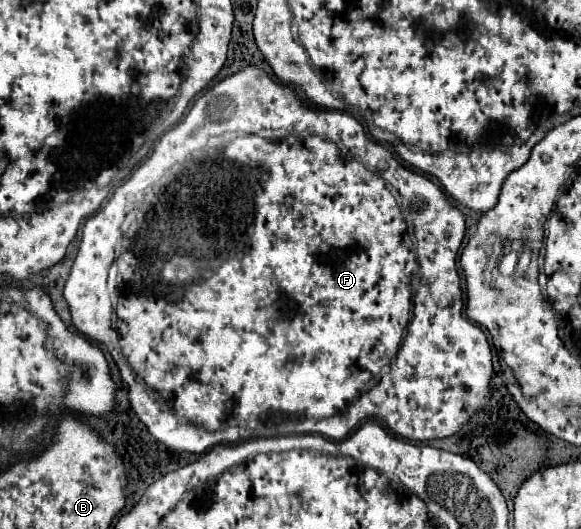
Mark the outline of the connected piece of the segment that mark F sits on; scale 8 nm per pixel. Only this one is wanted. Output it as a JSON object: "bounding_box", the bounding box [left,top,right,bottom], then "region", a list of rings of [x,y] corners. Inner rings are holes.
{"bounding_box":[65,67,493,453],"region":[[[247,67],[247,69],[243,69],[243,71],[235,73],[235,75],[231,75],[231,77],[223,79],[223,81],[219,81],[217,85],[213,85],[213,89],[211,89],[209,93],[201,95],[201,97],[199,97],[199,99],[193,103],[191,111],[189,111],[189,113],[187,113],[187,115],[185,115],[185,117],[183,117],[183,119],[181,119],[177,125],[173,125],[173,127],[171,127],[171,129],[169,129],[169,131],[167,131],[167,133],[165,133],[165,135],[163,135],[163,137],[157,141],[157,145],[155,145],[153,153],[149,155],[149,169],[153,169],[153,181],[161,179],[161,175],[163,175],[163,173],[165,173],[169,167],[173,167],[175,163],[177,163],[177,165],[175,165],[173,169],[169,169],[169,171],[163,175],[163,179],[161,179],[161,181],[155,185],[155,195],[153,195],[153,197],[155,197],[155,201],[153,201],[153,197],[149,199],[149,193],[147,193],[147,191],[143,193],[143,195],[147,195],[145,199],[137,197],[137,193],[141,193],[141,185],[145,185],[145,181],[141,181],[141,177],[145,177],[145,169],[137,167],[137,169],[133,171],[133,175],[131,175],[131,177],[129,177],[129,179],[123,183],[123,185],[119,185],[119,187],[115,189],[115,193],[113,193],[111,201],[107,201],[107,205],[105,205],[101,211],[97,211],[93,217],[89,217],[89,219],[87,219],[87,223],[85,223],[85,227],[83,227],[83,239],[81,239],[81,245],[79,245],[79,253],[77,253],[77,257],[75,257],[75,263],[73,263],[71,275],[69,275],[67,283],[65,283],[65,301],[69,303],[69,309],[71,309],[71,317],[73,317],[73,323],[75,323],[75,327],[77,327],[77,329],[79,329],[79,331],[81,331],[85,337],[89,337],[89,339],[99,339],[99,343],[103,343],[103,345],[109,349],[109,353],[113,355],[113,359],[115,359],[115,363],[117,363],[117,367],[119,367],[119,371],[121,371],[123,383],[125,383],[125,385],[127,385],[127,389],[129,389],[129,401],[131,401],[131,407],[133,407],[133,411],[139,415],[139,419],[141,419],[141,421],[147,425],[149,433],[151,433],[151,435],[153,435],[157,441],[161,441],[163,445],[167,445],[167,447],[169,447],[169,449],[173,449],[173,451],[205,453],[205,451],[209,451],[211,447],[215,447],[215,445],[221,445],[225,439],[229,439],[229,441],[225,441],[225,443],[237,443],[237,441],[245,441],[245,437],[230,437],[230,429],[227,428],[230,428],[231,425],[249,427],[249,429],[245,429],[245,433],[249,433],[249,435],[255,435],[255,437],[277,437],[277,435],[289,435],[289,433],[319,433],[319,435],[323,435],[323,437],[327,437],[327,439],[341,441],[341,439],[345,439],[345,437],[347,437],[347,433],[351,433],[355,427],[359,427],[359,425],[361,425],[363,421],[367,421],[367,419],[377,419],[377,421],[385,423],[385,427],[387,427],[391,433],[395,433],[395,435],[399,435],[399,437],[403,437],[403,439],[409,439],[409,441],[431,441],[431,439],[443,439],[443,437],[451,437],[453,433],[457,433],[457,431],[463,427],[463,423],[465,423],[465,421],[467,421],[467,419],[469,419],[469,417],[471,417],[471,415],[473,415],[473,413],[475,413],[475,411],[477,411],[477,409],[479,409],[479,407],[481,407],[481,405],[483,405],[483,403],[485,403],[485,401],[491,397],[491,393],[489,393],[489,383],[491,383],[491,375],[493,375],[493,365],[491,365],[491,349],[489,349],[487,337],[485,337],[485,333],[483,333],[483,331],[481,331],[481,329],[479,329],[475,323],[469,323],[469,321],[467,321],[467,319],[463,319],[463,315],[461,315],[461,309],[463,309],[463,299],[461,299],[461,285],[459,285],[459,275],[457,275],[457,265],[455,265],[455,261],[457,261],[457,253],[459,253],[459,247],[461,247],[461,243],[463,243],[463,237],[465,237],[465,217],[463,217],[463,213],[461,213],[457,207],[453,207],[453,205],[451,205],[451,203],[445,199],[443,191],[441,191],[441,189],[439,189],[435,183],[431,183],[431,181],[429,181],[425,175],[417,175],[417,173],[413,173],[413,171],[405,169],[405,167],[403,167],[403,165],[401,165],[401,163],[399,163],[399,161],[393,157],[393,153],[391,153],[391,151],[389,151],[385,145],[378,143],[380,142],[369,139],[365,133],[364,127],[359,121],[357,121],[357,119],[355,119],[355,117],[353,117],[352,114],[341,113],[341,111],[323,111],[323,109],[313,109],[313,107],[305,105],[303,101],[299,101],[299,99],[297,99],[297,95],[295,95],[295,93],[293,93],[289,87],[283,87],[283,85],[275,83],[275,81],[273,81],[273,79],[271,79],[271,77],[269,77],[269,75],[267,75],[263,69],[259,69],[259,67]],[[261,129],[285,129],[285,131],[299,131],[299,133],[309,133],[309,137],[305,137],[305,135],[299,135],[299,133],[297,133],[297,135],[293,135],[293,133],[291,133],[289,137],[277,137],[275,133],[261,133],[261,135],[257,135],[257,141],[255,141],[255,145],[247,145],[247,153],[245,153],[245,157],[243,157],[241,161],[239,161],[239,159],[237,159],[237,161],[231,161],[231,159],[227,159],[227,157],[225,157],[225,153],[223,153],[223,151],[213,151],[213,153],[207,153],[207,155],[203,153],[203,157],[205,157],[205,159],[183,163],[185,159],[191,159],[191,157],[193,157],[193,153],[197,153],[197,151],[201,151],[203,147],[207,147],[207,143],[209,143],[209,139],[211,139],[211,137],[223,137],[223,135],[229,135],[229,137],[239,137],[239,135],[255,135],[255,133],[259,133]],[[373,171],[381,171],[385,181],[383,181],[381,177],[377,177]],[[137,201],[147,201],[147,203],[149,203],[149,207],[147,207],[147,211],[145,211],[145,215],[143,215],[143,223],[139,223],[139,229],[137,229],[137,233],[133,235],[133,239],[131,239],[131,245],[129,245],[129,253],[131,253],[131,255],[133,255],[133,259],[135,259],[135,273],[133,273],[133,281],[127,281],[127,283],[125,283],[125,287],[121,289],[121,292],[117,290],[117,292],[113,295],[110,293],[107,287],[107,273],[109,273],[109,267],[111,267],[111,263],[115,261],[115,243],[119,241],[119,237],[117,237],[117,225],[121,225],[121,221],[125,219],[125,215],[127,215],[131,209],[135,209]],[[413,227],[415,227],[415,237],[417,237],[417,259],[415,259],[415,245],[413,245]],[[415,276],[419,276],[421,281],[420,283],[411,283],[411,279],[413,279]],[[113,309],[116,316],[117,331],[119,331],[119,345],[121,345],[121,351],[123,351],[123,355],[127,357],[127,361],[131,363],[131,367],[133,367],[133,369],[129,367],[129,363],[125,361],[125,357],[123,357],[123,355],[117,351],[117,347],[115,347],[115,345],[113,345],[113,341],[111,341],[111,331],[113,331],[111,317],[113,317]],[[133,371],[135,371],[135,375],[139,375],[139,377],[141,377],[141,381],[145,381],[145,385],[147,385],[149,389],[145,389],[145,385],[141,385],[141,381],[137,381],[137,377],[133,377]]]}

